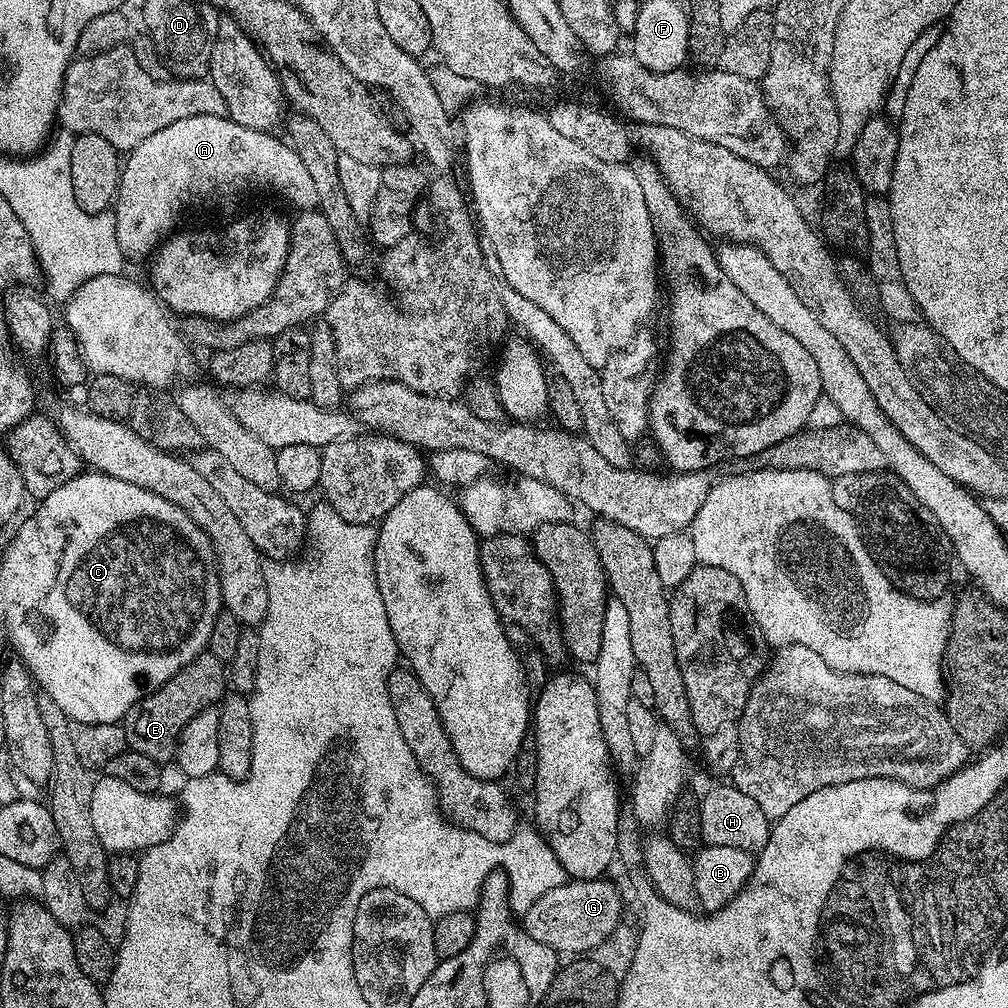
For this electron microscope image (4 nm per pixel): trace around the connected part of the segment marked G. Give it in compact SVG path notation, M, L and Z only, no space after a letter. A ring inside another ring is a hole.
M607 879L573 880L554 886L550 894L542 894L528 912L523 913L522 927L542 946L553 948L557 954L592 954L616 932L620 924L622 903L617 885L607 884Z

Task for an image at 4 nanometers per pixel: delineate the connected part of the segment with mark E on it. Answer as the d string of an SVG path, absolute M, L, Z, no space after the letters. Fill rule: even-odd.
M205 651L194 662L190 662L174 678L170 678L161 688L147 693L124 715L122 721L124 733L131 751L146 754L146 758L154 758L161 766L167 765L176 754L180 744L180 736L185 726L198 713L207 708L219 705L226 695L226 664L213 652Z

